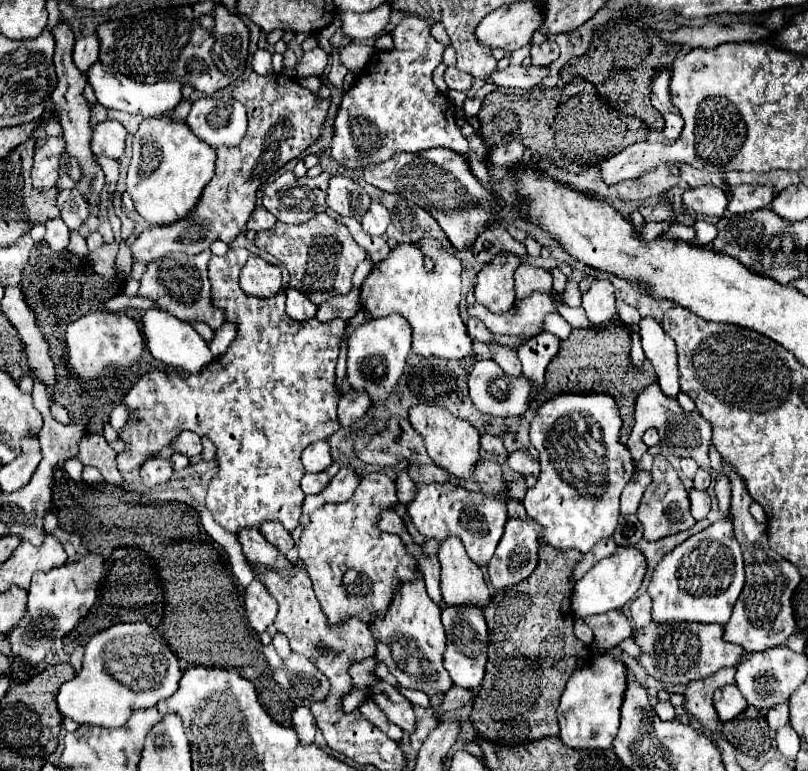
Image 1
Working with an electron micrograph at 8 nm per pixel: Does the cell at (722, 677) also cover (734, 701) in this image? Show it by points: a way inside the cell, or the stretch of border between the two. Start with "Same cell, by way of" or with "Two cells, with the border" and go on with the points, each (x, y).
Two cells, with the border (722, 724), (721, 720), (718, 718), (716, 709), (713, 705), (713, 695), (718, 688), (721, 688), (722, 686), (727, 686), (728, 684), (735, 683)

